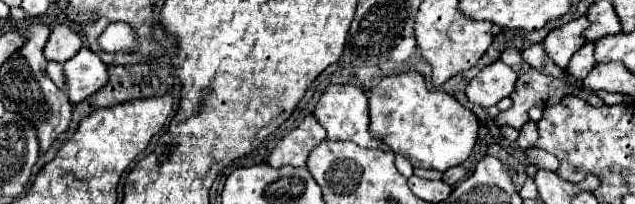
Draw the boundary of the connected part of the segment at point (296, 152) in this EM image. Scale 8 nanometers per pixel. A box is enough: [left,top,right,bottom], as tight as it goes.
[269,114,325,168]

